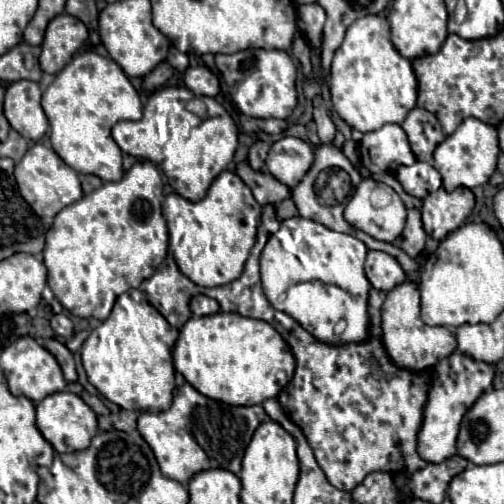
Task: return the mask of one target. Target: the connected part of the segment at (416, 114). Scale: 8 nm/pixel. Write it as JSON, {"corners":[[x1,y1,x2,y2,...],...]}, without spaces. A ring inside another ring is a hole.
{"corners":[[414,108,402,122,402,128,408,134,416,160,432,162,434,148,446,138,442,134,442,128,440,128,438,120,434,118,434,114,430,114,428,110,422,110,422,108]]}

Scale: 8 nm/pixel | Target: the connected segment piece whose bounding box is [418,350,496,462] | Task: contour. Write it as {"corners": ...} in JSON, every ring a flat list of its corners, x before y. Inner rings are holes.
{"corners":[[458,350,434,366,428,400,422,410,422,426,418,430,420,458,424,458,426,462,444,462,446,458,456,454,456,438,458,438,462,416,480,398,480,394,486,388,492,388,494,376,496,372,490,364,478,362,474,358,466,358,466,354]]}

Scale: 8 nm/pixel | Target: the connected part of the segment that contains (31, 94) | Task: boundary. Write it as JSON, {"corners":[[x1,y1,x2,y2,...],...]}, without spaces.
{"corners":[[20,80,8,86,4,96,4,114,10,126,26,140,38,142,48,130,48,118,40,104,42,92,36,82]]}

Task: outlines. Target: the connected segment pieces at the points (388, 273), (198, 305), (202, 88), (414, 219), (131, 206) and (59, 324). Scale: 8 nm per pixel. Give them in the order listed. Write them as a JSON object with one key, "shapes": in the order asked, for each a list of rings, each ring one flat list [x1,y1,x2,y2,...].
{"shapes":[[[378,250,368,252,366,276,376,290,384,290,384,292,392,290,394,286,398,286,406,280,406,274,400,268,400,264,396,262,396,258,392,258,386,252,378,252]],[[198,294,190,300,190,310,192,310,194,316,206,316,206,314,216,314,220,310,220,306,214,298]],[[206,66,188,68,186,74,184,74,184,84,196,96,210,96,210,98,214,98,220,92,220,80]],[[412,208,410,210,410,216,408,216,408,222,406,222,406,228,402,232,402,250,408,256,416,258,416,256,422,254,424,244,426,244,426,232,422,228,420,210,418,208]],[[136,162,122,180,102,184,56,214,52,228,46,232,44,266,48,268,48,286,70,314,107,319,118,296,130,288,138,288,160,266,168,250,168,228,162,216,162,202,156,196,162,188,158,168,152,162]],[[56,314,56,316,50,320,50,324,52,324,52,330,54,330,60,338,64,338,64,340,70,340,70,338,72,338,72,322,70,322,70,318,68,318,66,314]]]}

